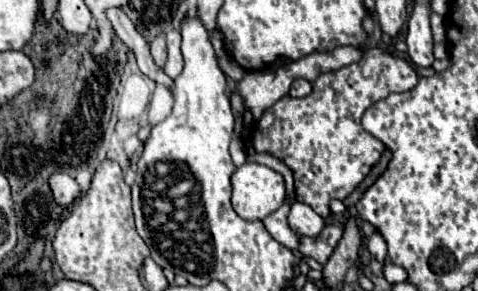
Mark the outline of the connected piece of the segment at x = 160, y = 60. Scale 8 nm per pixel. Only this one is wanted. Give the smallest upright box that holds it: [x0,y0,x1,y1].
[151,36,167,68]

